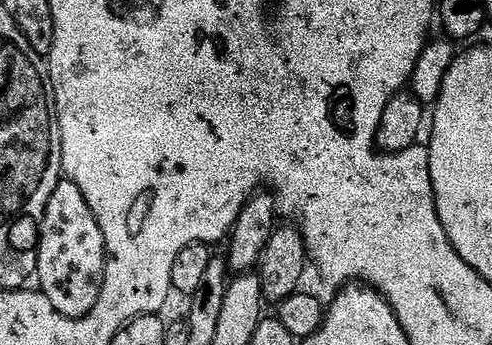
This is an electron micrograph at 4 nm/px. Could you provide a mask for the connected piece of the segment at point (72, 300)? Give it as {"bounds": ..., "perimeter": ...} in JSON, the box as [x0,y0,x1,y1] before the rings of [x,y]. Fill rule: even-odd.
{"bounds":[37,200,120,319],"perimeter":[[[83,200],[59,201],[52,201],[41,218],[40,242],[37,244],[37,261],[44,282],[41,290],[60,313],[69,319],[79,319],[98,309],[107,270],[110,271],[120,245],[119,230],[108,216],[99,222],[94,212],[87,210]],[[64,218],[68,224],[63,228],[63,234],[57,229],[57,222]]]}

